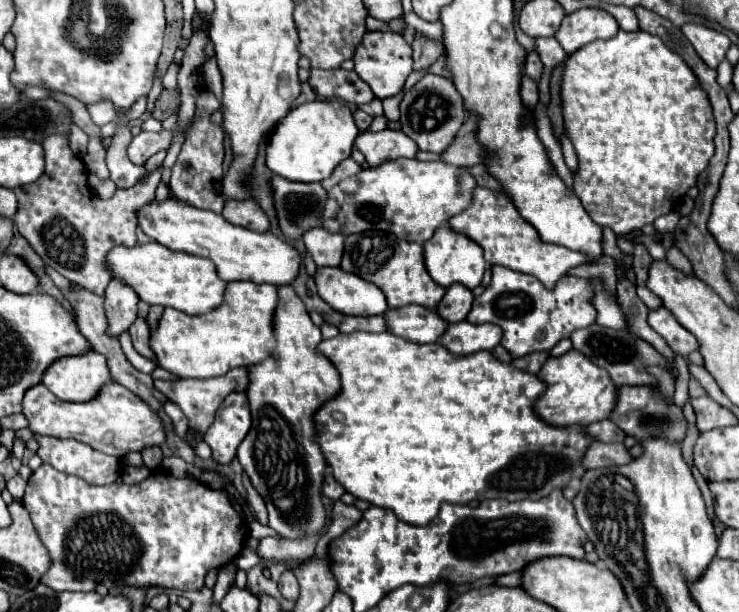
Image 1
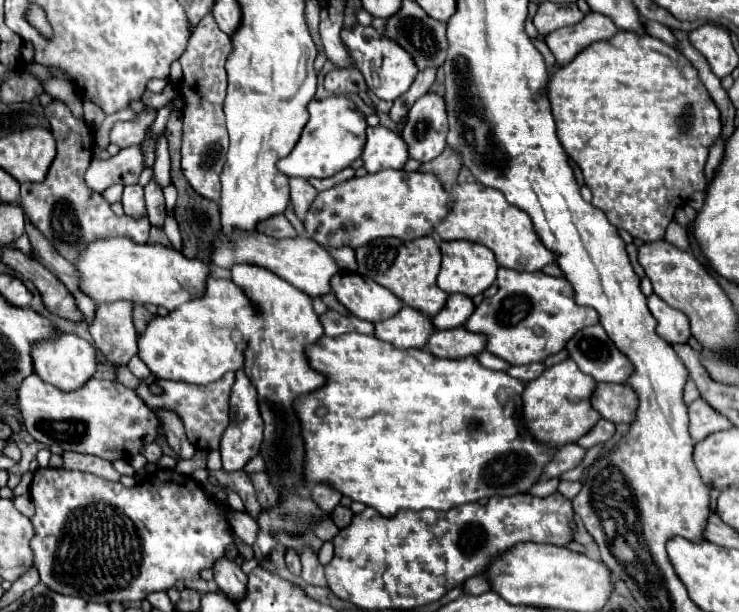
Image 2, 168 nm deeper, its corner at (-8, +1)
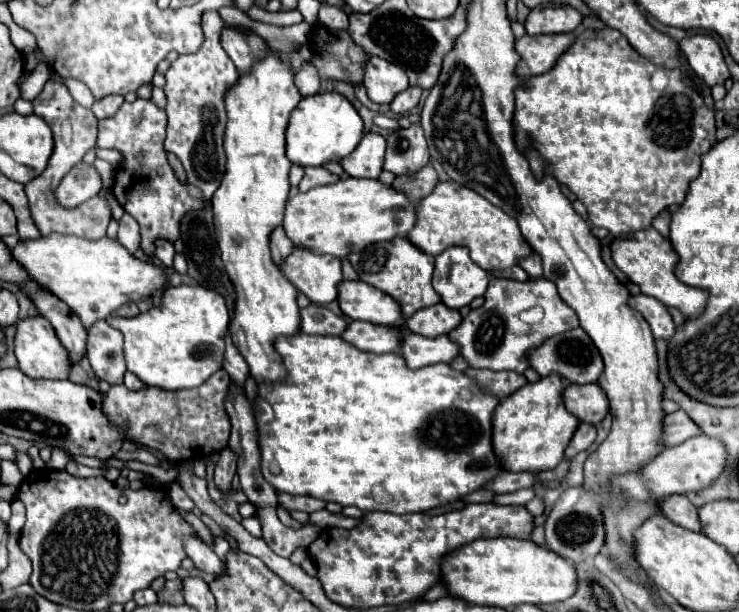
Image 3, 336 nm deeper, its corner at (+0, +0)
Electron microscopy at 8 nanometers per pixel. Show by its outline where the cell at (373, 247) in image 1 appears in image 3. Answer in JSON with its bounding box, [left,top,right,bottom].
[348,237,440,317]

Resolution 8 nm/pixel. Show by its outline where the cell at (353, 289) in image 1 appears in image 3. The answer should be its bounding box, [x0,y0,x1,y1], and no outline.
[338,281,404,327]

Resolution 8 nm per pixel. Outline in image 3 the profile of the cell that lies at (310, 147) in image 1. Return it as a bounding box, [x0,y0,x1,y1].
[286,91,364,167]

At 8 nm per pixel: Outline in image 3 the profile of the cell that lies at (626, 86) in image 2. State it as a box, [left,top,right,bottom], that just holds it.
[514,27,716,235]

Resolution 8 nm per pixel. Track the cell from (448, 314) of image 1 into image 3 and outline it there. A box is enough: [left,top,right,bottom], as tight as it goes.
[406,303,462,337]

